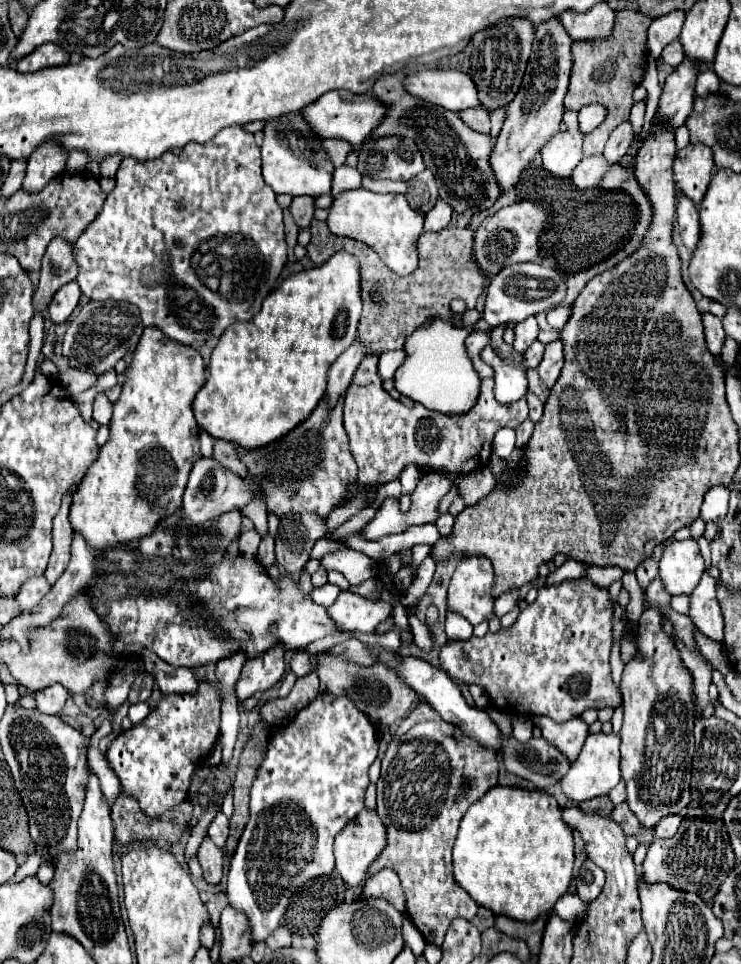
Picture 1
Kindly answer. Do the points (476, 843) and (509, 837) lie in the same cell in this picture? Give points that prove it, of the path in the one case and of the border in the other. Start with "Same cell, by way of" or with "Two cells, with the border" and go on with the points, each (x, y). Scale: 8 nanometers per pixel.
Same cell, by way of (476, 852)

